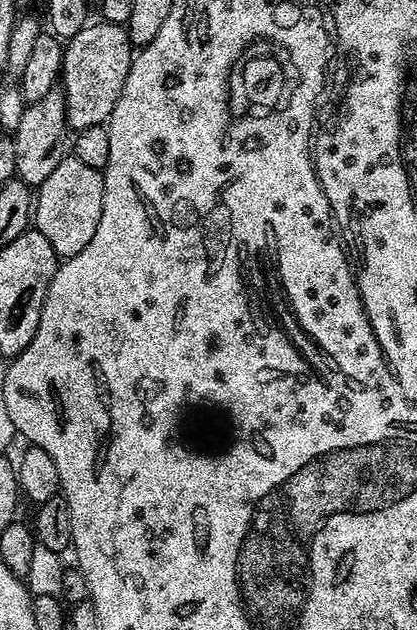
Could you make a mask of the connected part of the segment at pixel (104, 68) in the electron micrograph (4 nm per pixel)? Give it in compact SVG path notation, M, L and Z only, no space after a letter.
M103 21L93 23L67 40L63 48L60 83L66 94L67 126L74 131L105 124L109 120L123 93L134 58L134 46L125 26Z

